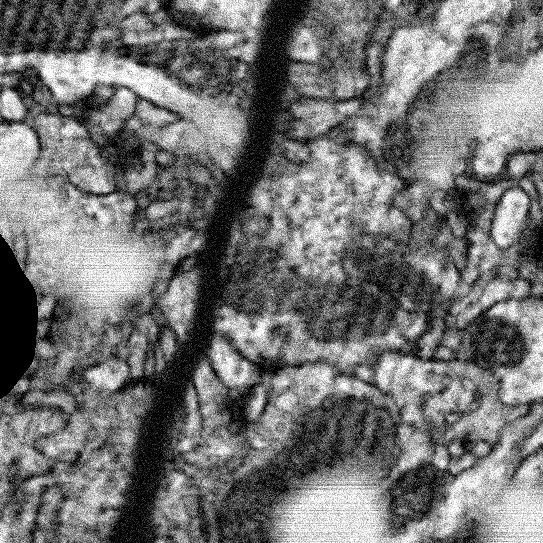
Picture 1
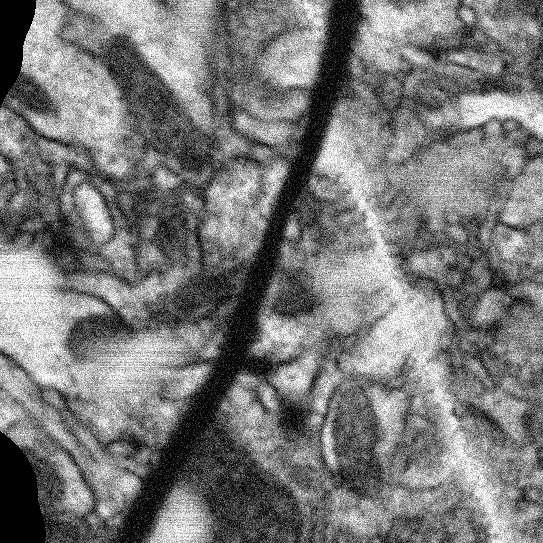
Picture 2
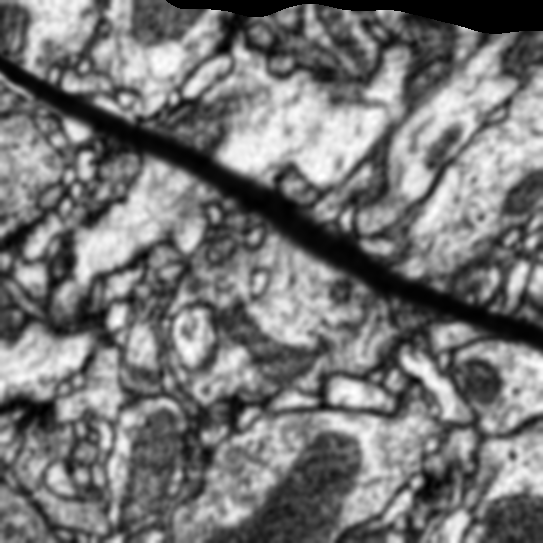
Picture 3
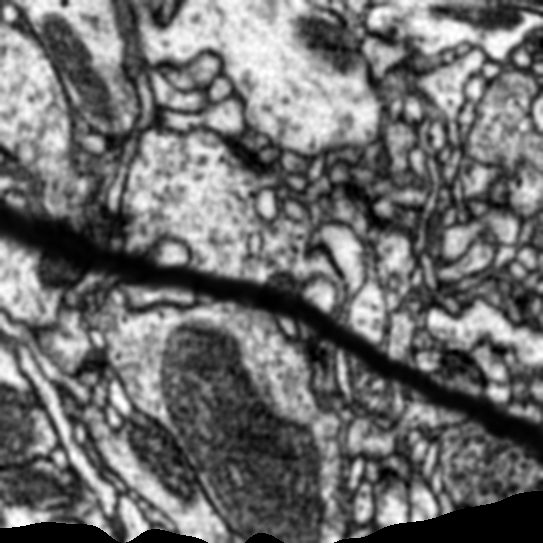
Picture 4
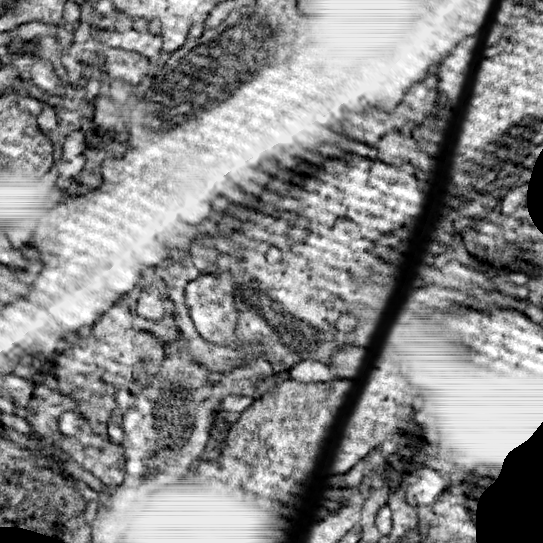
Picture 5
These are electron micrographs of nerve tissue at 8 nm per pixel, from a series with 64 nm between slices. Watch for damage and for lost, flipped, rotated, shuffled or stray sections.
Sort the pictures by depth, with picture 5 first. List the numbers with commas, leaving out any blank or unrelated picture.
5, 3, 4, 2, 1

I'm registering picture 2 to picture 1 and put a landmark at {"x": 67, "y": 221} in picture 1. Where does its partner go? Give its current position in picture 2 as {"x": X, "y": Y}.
{"x": 542, "y": 257}

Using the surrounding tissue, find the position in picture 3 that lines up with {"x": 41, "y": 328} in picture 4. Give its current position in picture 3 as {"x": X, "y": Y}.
{"x": 487, "y": 437}

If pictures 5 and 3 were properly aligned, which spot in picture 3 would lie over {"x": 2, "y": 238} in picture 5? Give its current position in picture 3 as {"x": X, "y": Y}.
{"x": 17, "y": 254}

